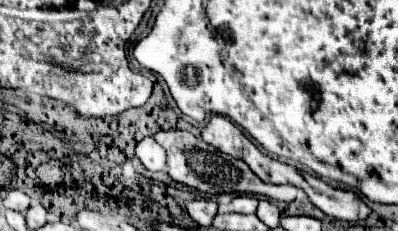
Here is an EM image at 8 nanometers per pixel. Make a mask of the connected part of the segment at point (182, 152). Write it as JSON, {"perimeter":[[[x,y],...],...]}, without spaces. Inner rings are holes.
{"perimeter":[[[160,130],[154,136],[154,140],[158,140],[160,146],[168,154],[166,172],[170,174],[170,178],[180,182],[180,184],[186,184],[188,188],[194,188],[194,190],[206,194],[208,198],[216,196],[216,194],[224,194],[224,192],[258,194],[258,196],[266,196],[270,200],[282,200],[282,202],[292,202],[296,198],[296,192],[298,192],[296,186],[262,182],[242,160],[232,158],[232,156],[216,150],[214,146],[206,144],[202,138],[196,138],[190,132],[184,132],[184,130]]]}

